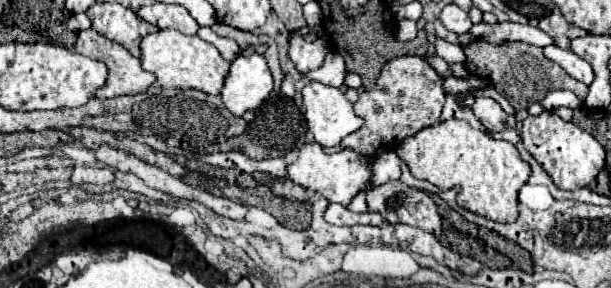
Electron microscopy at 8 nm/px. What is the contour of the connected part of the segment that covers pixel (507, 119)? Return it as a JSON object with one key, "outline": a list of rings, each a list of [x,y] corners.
{"outline":[[[475,98],[473,114],[487,130],[507,130],[515,126],[515,118],[509,116],[493,98]]]}

